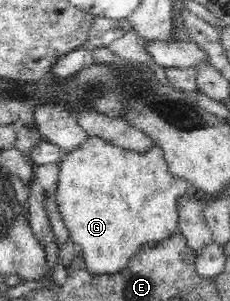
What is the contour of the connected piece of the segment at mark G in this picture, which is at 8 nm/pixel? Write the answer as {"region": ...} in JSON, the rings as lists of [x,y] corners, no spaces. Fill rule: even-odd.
{"region":[[[88,135],[80,149],[64,153],[59,165],[56,202],[62,220],[70,232],[69,239],[80,250],[87,271],[94,276],[106,276],[126,270],[129,262],[149,246],[158,246],[178,228],[177,201],[189,192],[188,182],[174,177],[168,169],[164,152],[157,145],[146,153],[136,153],[116,147],[101,137]]]}

